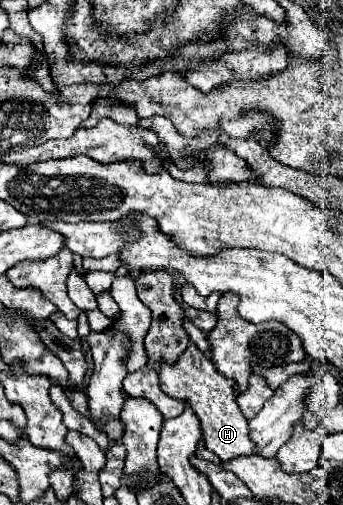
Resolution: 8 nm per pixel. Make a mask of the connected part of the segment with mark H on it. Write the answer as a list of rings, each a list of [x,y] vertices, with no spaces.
[[[189,344],[189,348],[183,352],[183,356],[175,366],[161,364],[159,378],[161,378],[163,392],[167,392],[173,398],[177,396],[181,400],[187,400],[191,404],[193,412],[199,416],[203,424],[203,436],[205,436],[203,442],[207,450],[217,454],[223,462],[229,462],[239,456],[261,456],[255,448],[255,442],[249,436],[251,432],[249,422],[237,406],[233,380],[219,374],[213,362],[195,344]]]

